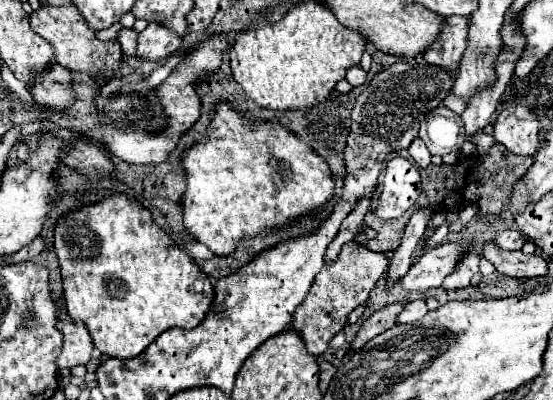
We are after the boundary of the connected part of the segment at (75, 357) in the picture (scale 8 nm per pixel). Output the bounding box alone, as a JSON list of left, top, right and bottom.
[57,323,93,367]

